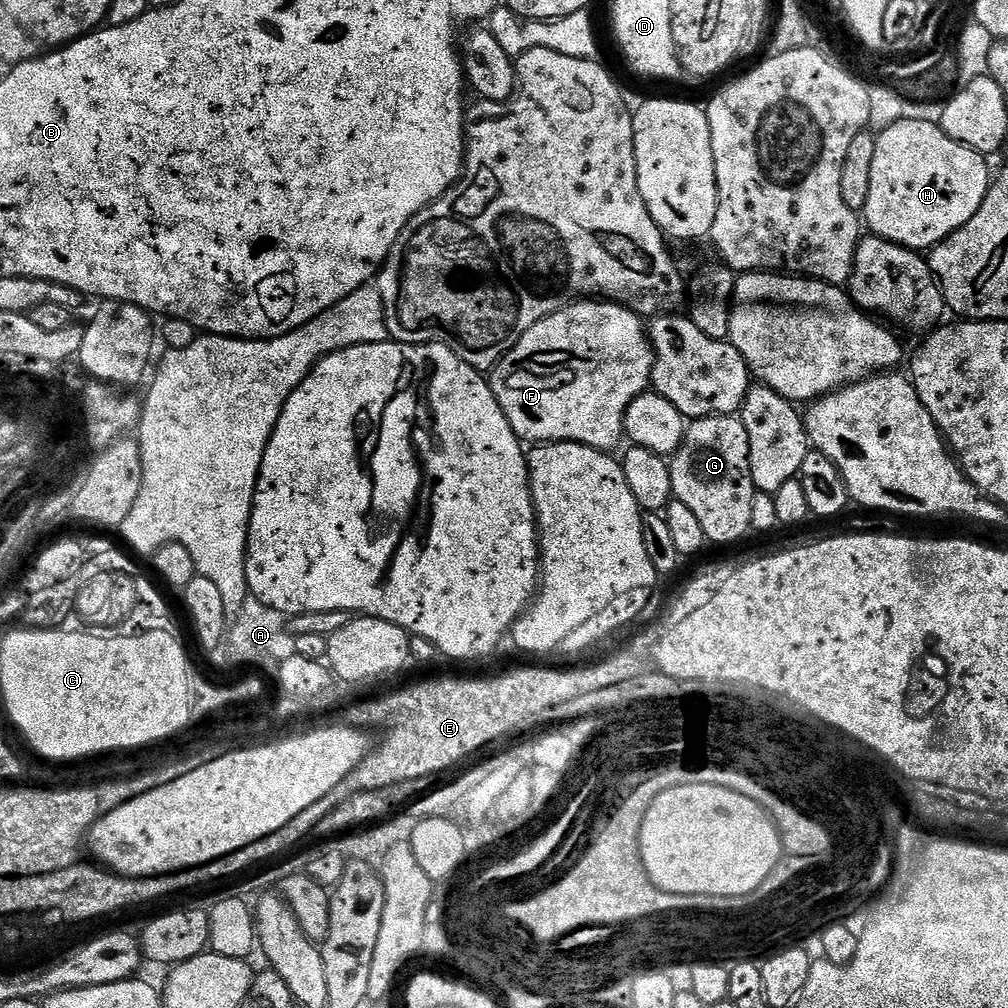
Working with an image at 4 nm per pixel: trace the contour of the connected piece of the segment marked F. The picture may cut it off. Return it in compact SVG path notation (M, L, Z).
M585 298L567 304L554 314L542 318L501 358L490 372L490 383L506 422L514 434L528 446L574 442L599 452L611 453L625 439L624 419L634 398L649 391L652 382L652 342L646 324L636 313L615 302Z

